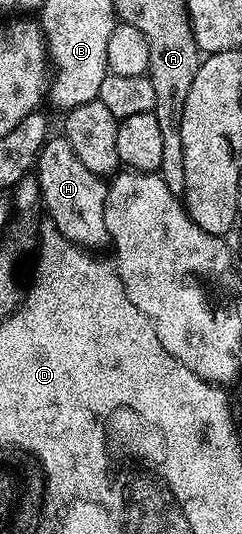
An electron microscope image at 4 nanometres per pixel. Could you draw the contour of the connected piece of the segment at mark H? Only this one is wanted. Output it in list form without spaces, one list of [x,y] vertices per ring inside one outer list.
[[[62,135],[49,136],[36,157],[34,176],[40,185],[43,212],[76,245],[83,245],[89,251],[100,251],[109,244],[106,231],[106,195],[108,186],[105,178],[89,171],[82,159],[74,155],[74,147]]]

